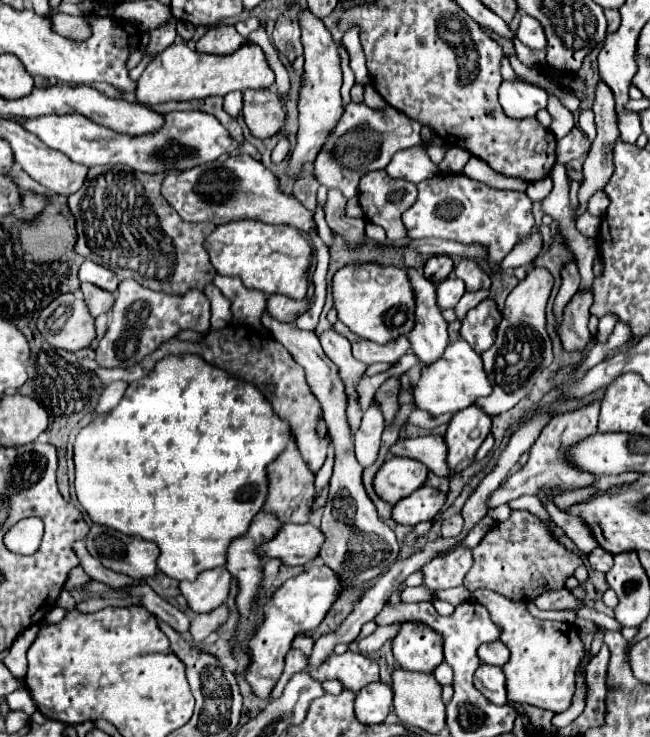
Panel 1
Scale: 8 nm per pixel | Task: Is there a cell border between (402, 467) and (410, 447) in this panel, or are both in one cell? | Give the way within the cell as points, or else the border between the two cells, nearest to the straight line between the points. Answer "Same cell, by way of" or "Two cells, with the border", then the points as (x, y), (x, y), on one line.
Two cells, with the border (390, 456), (400, 456), (405, 458), (412, 458), (413, 460), (418, 460), (419, 462), (422, 462), (430, 471)

